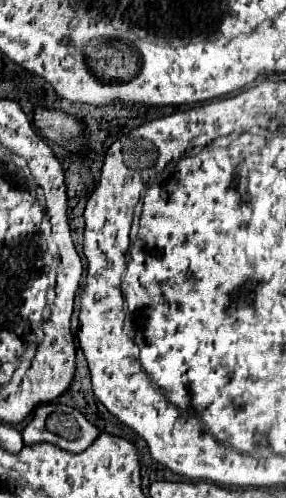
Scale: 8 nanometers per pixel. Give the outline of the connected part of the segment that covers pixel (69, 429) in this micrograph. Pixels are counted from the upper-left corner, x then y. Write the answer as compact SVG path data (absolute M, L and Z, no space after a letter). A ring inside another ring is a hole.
M41 404L21 430L25 444L49 442L69 452L83 452L99 436L99 430L77 410L65 404Z

